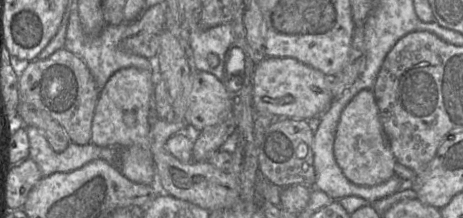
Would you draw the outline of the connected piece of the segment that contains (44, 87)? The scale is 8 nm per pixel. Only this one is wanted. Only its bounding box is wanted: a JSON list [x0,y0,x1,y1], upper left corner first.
[18,48,100,142]

